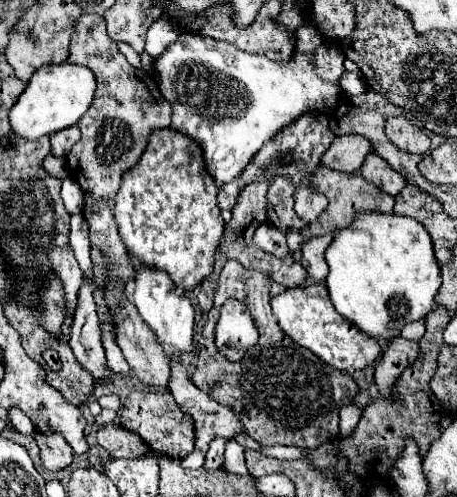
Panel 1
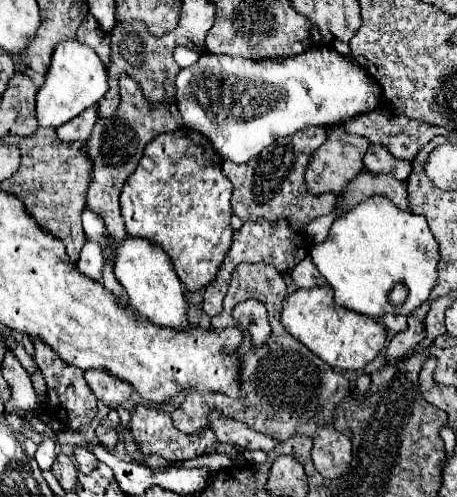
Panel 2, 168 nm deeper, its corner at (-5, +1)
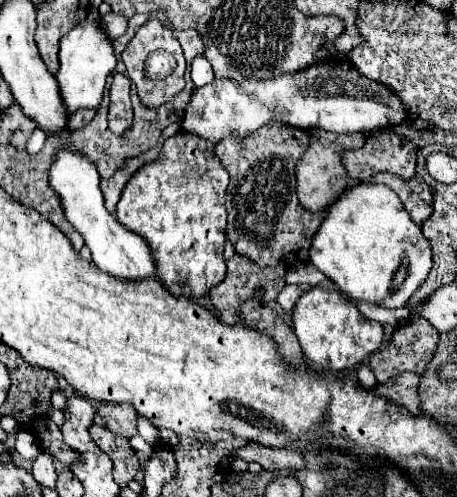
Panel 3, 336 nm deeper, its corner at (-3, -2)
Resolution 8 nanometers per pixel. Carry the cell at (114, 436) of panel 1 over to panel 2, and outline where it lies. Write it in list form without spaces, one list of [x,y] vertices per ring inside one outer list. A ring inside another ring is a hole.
[[[98,426],[96,428],[96,436],[100,440],[100,444],[104,448],[114,448],[118,444],[118,432],[114,428],[104,428],[104,426]]]

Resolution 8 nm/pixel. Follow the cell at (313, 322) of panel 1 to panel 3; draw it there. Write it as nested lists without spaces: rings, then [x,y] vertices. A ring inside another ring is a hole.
[[[310,287],[294,307],[292,325],[304,355],[324,371],[342,373],[356,369],[356,365],[362,363],[362,359],[366,359],[370,353],[378,351],[384,341],[382,325],[362,317],[356,305],[348,301],[338,289]]]

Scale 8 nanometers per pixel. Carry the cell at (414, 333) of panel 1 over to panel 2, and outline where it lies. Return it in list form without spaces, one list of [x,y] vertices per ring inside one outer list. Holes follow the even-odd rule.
[[[384,316],[384,318],[380,318],[380,322],[386,326],[386,328],[390,328],[392,332],[404,332],[406,328],[408,328],[408,324],[406,324],[406,316]]]

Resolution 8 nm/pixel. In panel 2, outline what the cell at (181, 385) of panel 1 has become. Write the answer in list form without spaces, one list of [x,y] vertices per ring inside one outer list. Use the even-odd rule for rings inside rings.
[[[216,408],[210,410],[208,418],[210,418],[210,430],[216,434],[220,444],[238,444],[238,446],[248,448],[248,450],[260,448],[266,452],[270,452],[278,444],[270,436],[264,436],[264,434],[248,428],[244,422],[238,422],[238,420],[222,414]]]

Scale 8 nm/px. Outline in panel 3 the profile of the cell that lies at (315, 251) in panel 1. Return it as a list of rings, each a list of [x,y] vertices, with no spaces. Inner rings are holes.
[[[286,285],[286,287],[282,287],[282,291],[280,291],[280,295],[278,295],[276,301],[278,301],[278,305],[284,309],[284,313],[292,315],[292,309],[294,309],[298,297],[300,297],[304,291],[308,291],[308,289],[310,289],[310,285]]]

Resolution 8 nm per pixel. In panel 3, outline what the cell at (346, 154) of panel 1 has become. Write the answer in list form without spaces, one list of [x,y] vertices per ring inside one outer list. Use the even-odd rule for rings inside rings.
[[[310,129],[308,137],[310,137],[310,145],[296,165],[298,203],[306,211],[324,211],[324,207],[330,205],[348,187],[348,175],[346,175],[346,169],[340,163],[342,151],[362,147],[364,135],[362,133],[342,133],[342,135],[338,135],[338,133],[328,133],[324,129]]]

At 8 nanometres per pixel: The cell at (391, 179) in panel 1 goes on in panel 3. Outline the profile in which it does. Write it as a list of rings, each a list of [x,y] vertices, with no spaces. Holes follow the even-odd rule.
[[[376,131],[376,133],[370,133],[366,137],[366,143],[364,147],[356,149],[356,151],[344,151],[342,153],[342,165],[346,167],[348,175],[354,179],[354,181],[368,181],[368,177],[376,175],[376,173],[394,173],[402,179],[410,179],[416,175],[416,147],[406,139],[406,137],[400,137],[392,131]]]

